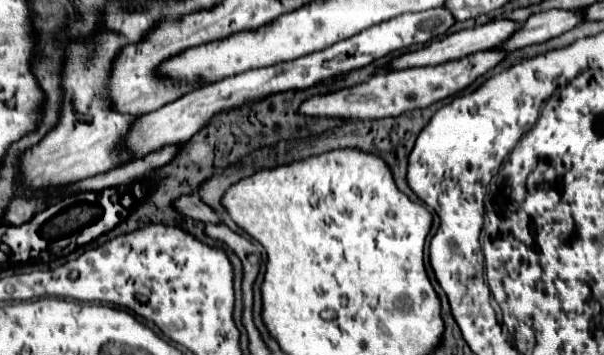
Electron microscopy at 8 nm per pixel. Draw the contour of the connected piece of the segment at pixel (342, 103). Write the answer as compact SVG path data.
M487 49L479 53L471 53L471 57L453 59L441 65L429 65L429 67L411 67L411 69L399 69L391 73L381 73L371 77L363 85L355 85L351 89L341 89L335 93L319 95L307 99L299 111L303 115L311 117L347 117L347 119L381 119L381 117L395 117L405 111L423 109L429 107L435 101L441 101L457 91L463 91L469 87L477 77L491 71L497 63L501 63L507 57L507 51L503 49Z

